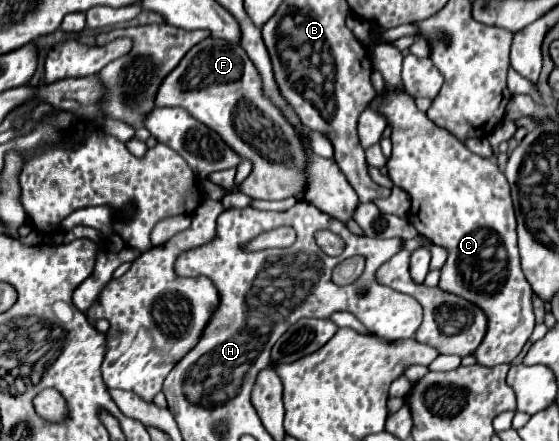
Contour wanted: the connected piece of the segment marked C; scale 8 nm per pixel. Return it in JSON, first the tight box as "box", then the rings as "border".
{"box":[378,92,534,366],"border":[[[386,92],[384,102],[378,104],[378,110],[388,118],[392,126],[392,156],[388,158],[388,176],[394,186],[410,194],[412,206],[408,220],[414,224],[420,236],[426,240],[448,248],[448,260],[442,266],[440,288],[464,296],[466,300],[478,304],[488,316],[488,332],[474,352],[476,360],[482,366],[510,364],[530,340],[534,330],[534,312],[532,312],[532,288],[526,282],[520,268],[520,250],[516,242],[516,216],[514,204],[510,198],[510,186],[494,160],[472,154],[454,134],[434,126],[430,118],[420,112],[414,104],[414,98],[400,92]]]}

